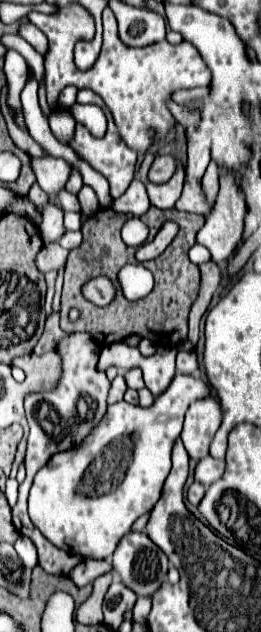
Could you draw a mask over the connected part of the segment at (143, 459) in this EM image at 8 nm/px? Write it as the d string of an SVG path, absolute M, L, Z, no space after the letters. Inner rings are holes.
M177 372L169 388L155 398L153 406L141 408L127 402L111 404L105 420L85 438L85 442L67 452L59 452L35 474L29 492L29 516L41 534L57 548L79 554L83 558L111 560L117 540L131 530L131 524L153 510L157 504L163 482L171 470L171 450L175 440L181 436L185 422L185 412L193 400L203 400L211 396L209 382L189 374ZM129 436L133 440L131 454L125 454L125 478L119 486L103 496L89 498L79 494L79 484L87 466L99 456L111 442Z

